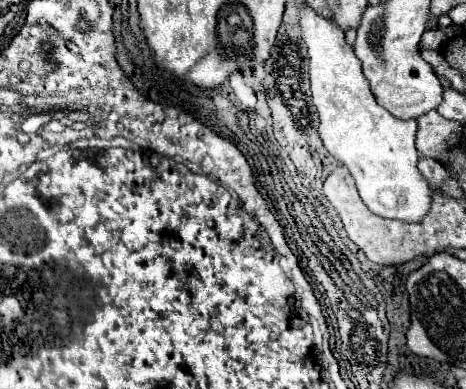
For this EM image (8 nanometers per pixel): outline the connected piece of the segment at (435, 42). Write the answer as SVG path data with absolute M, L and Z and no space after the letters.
M426 30L424 34L422 34L422 42L420 42L420 46L422 48L430 48L430 50L440 50L442 48L442 44L444 44L444 40L446 40L446 34L442 32L442 30Z

